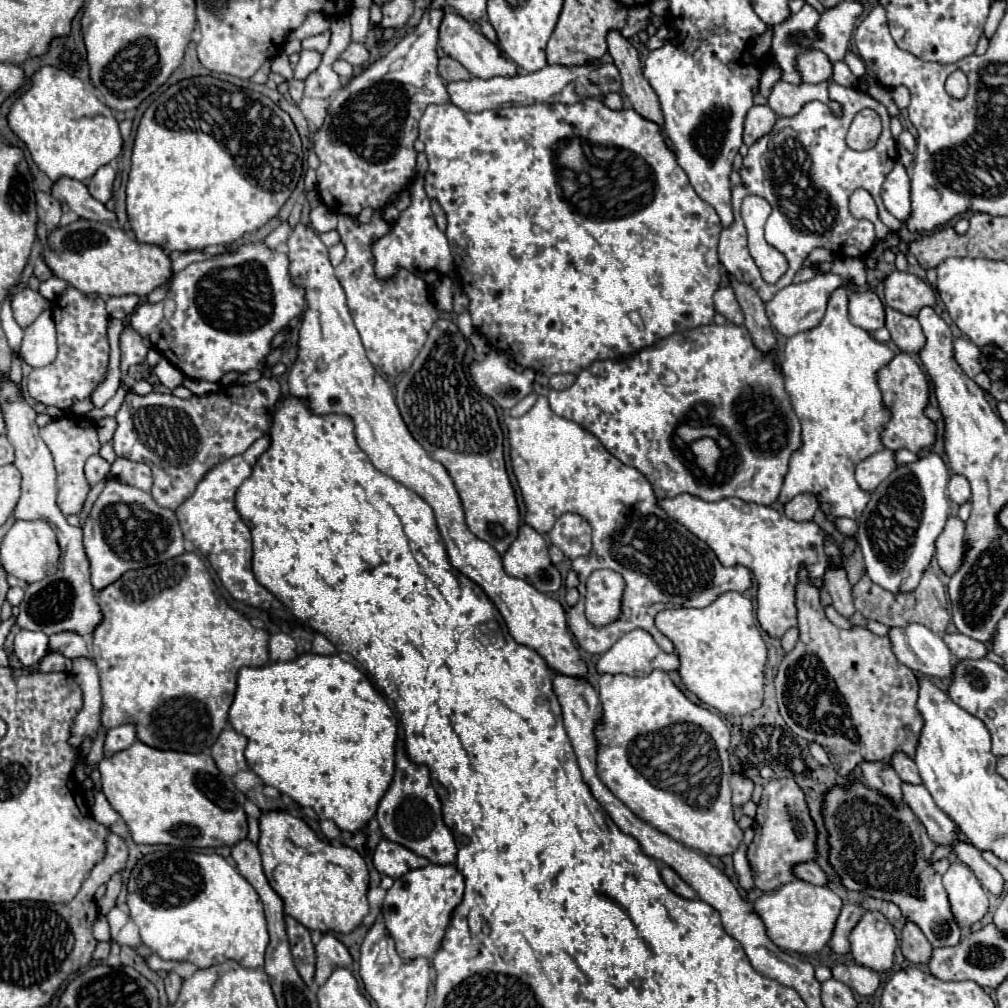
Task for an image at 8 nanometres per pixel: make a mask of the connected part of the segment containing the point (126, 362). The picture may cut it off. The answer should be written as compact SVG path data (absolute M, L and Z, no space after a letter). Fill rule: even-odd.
M126 326L124 332L120 334L120 350L122 350L122 364L120 364L122 384L126 384L124 376L126 376L128 366L144 362L146 354L148 354L148 346L144 344L140 334L134 334L134 330L130 330L130 326Z

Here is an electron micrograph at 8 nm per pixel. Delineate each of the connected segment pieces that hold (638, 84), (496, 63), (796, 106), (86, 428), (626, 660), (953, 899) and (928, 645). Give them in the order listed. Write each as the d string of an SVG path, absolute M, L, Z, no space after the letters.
M610 30L606 42L608 42L608 54L612 56L614 66L620 70L622 90L630 100L632 108L644 118L650 118L652 122L662 126L660 102L642 74L638 50L620 34L620 30Z
M444 10L444 18L440 24L440 34L438 34L438 44L442 46L442 50L448 56L458 60L472 76L494 78L494 76L514 76L516 74L516 66L502 56L500 48L494 42L484 38L484 34L480 34L480 30L476 30L468 20L464 20L458 14L452 14L450 10Z
M778 80L768 96L768 106L778 116L798 114L798 110L810 100L828 100L828 82L820 84L788 84Z
M62 416L60 420L52 420L48 426L40 428L40 438L46 442L54 456L56 472L58 472L58 506L64 516L80 514L86 494L90 492L90 484L84 476L84 464L92 454L98 454L100 442L96 436L96 428L84 416Z
M632 630L624 634L606 654L596 662L600 674L628 674L646 676L652 670L678 670L680 662L676 654L666 654L658 648L654 638L646 630Z
M952 864L942 876L942 884L948 892L950 910L960 928L972 926L986 914L988 896L968 866Z
M922 624L894 626L888 630L894 656L908 668L924 676L952 678L954 658L938 634Z

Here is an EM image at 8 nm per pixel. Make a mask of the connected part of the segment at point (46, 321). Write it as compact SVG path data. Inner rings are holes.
M44 310L28 328L24 328L24 340L20 348L22 360L32 368L48 366L56 358L56 330L50 310Z

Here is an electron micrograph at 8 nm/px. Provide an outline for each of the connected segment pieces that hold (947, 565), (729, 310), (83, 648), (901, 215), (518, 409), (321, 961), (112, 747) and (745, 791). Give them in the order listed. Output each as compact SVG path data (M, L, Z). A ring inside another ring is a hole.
M950 516L942 534L936 538L934 544L936 560L946 576L956 574L956 570L964 562L964 554L966 554L964 532L966 532L966 522L962 522L958 516Z
M722 286L716 290L714 294L714 308L716 312L720 312L728 322L740 326L744 322L744 316L742 316L742 310L734 298L734 290L732 286Z
M60 632L60 634L52 634L50 636L50 644L48 644L48 652L58 652L66 658L78 658L78 656L90 656L88 652L88 644L86 640L78 634L78 632Z
M896 162L892 172L886 176L882 184L882 202L898 220L904 222L910 216L910 180L902 162Z
M530 392L526 398L522 398L522 400L520 400L512 410L510 410L510 414L512 414L512 416L522 416L522 414L526 414L526 412L534 406L536 398L538 398L538 396L536 396L534 392Z
M324 934L322 940L316 944L316 974L314 982L322 986L326 978L336 970L336 968L350 968L352 966L352 956L346 950L346 946L336 940L332 934Z
M118 726L106 732L106 740L104 740L104 756L112 756L120 750L130 748L136 742L134 738L134 730L130 730L130 726Z
M736 774L736 776L730 778L730 786L732 786L732 804L734 806L744 806L750 800L750 796L752 796L754 784L746 782L746 778Z

